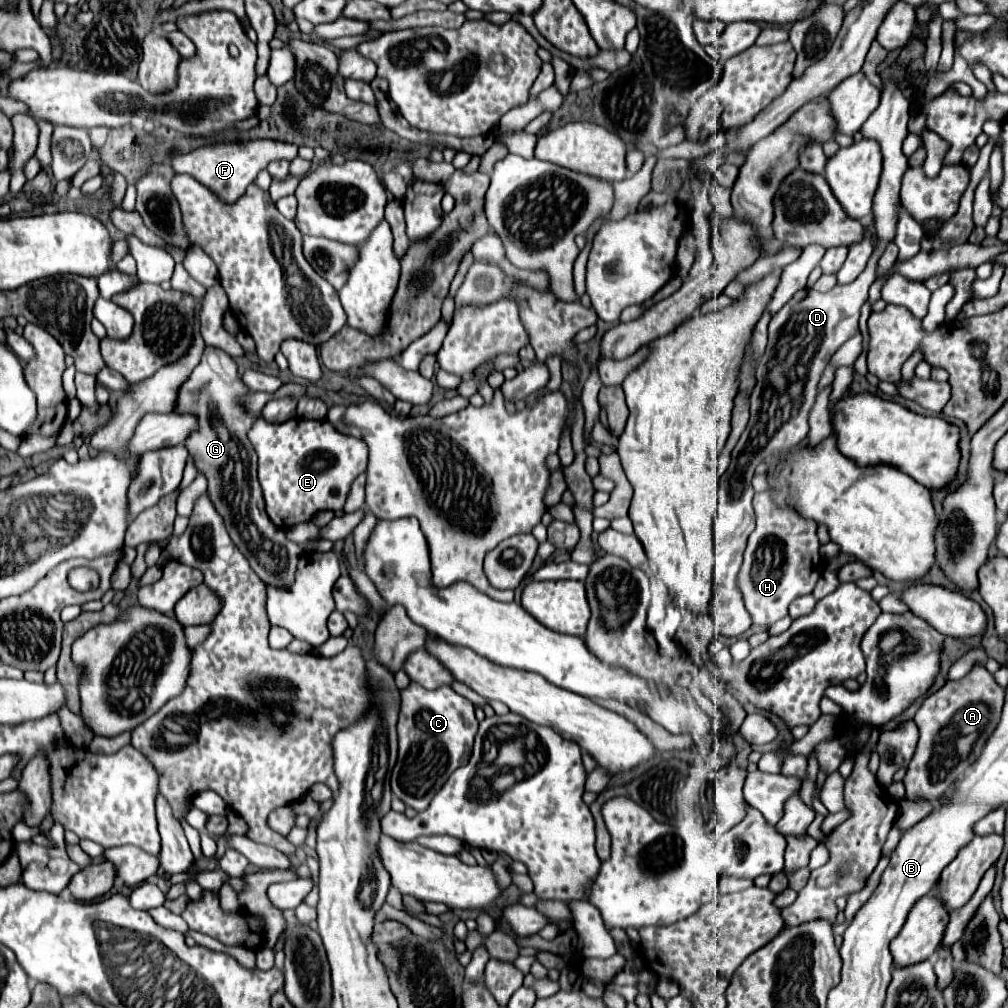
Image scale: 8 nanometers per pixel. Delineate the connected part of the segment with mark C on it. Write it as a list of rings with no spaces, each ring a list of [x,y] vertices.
[[[412,682],[406,690],[402,690],[402,708],[398,720],[400,752],[390,780],[394,796],[398,796],[416,812],[428,808],[430,800],[444,786],[450,774],[462,764],[466,756],[472,754],[476,732],[478,720],[470,700],[456,694],[450,686],[426,690]]]

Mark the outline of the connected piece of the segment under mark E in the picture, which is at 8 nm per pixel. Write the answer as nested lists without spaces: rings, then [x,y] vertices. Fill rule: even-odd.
[[[258,418],[256,426],[252,426],[252,430],[248,432],[248,438],[252,440],[258,454],[258,478],[266,503],[266,512],[280,530],[288,530],[290,526],[300,522],[310,522],[314,514],[320,510],[342,510],[350,494],[352,482],[368,466],[368,446],[360,438],[338,432],[326,418],[292,418],[284,424],[270,424],[264,418]]]

